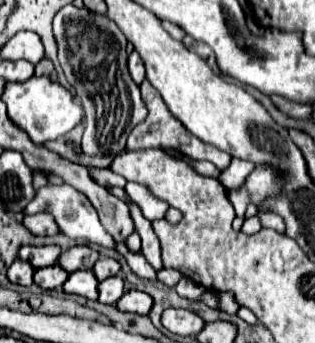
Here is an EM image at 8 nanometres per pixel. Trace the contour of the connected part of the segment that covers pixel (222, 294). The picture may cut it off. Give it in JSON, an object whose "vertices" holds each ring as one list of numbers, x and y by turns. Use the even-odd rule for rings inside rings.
{"vertices":[[215,291,215,295,217,295,217,299,219,299,221,311,227,311,229,315,237,313,239,303,235,301,235,295,233,295,233,293,229,293,229,291]]}

